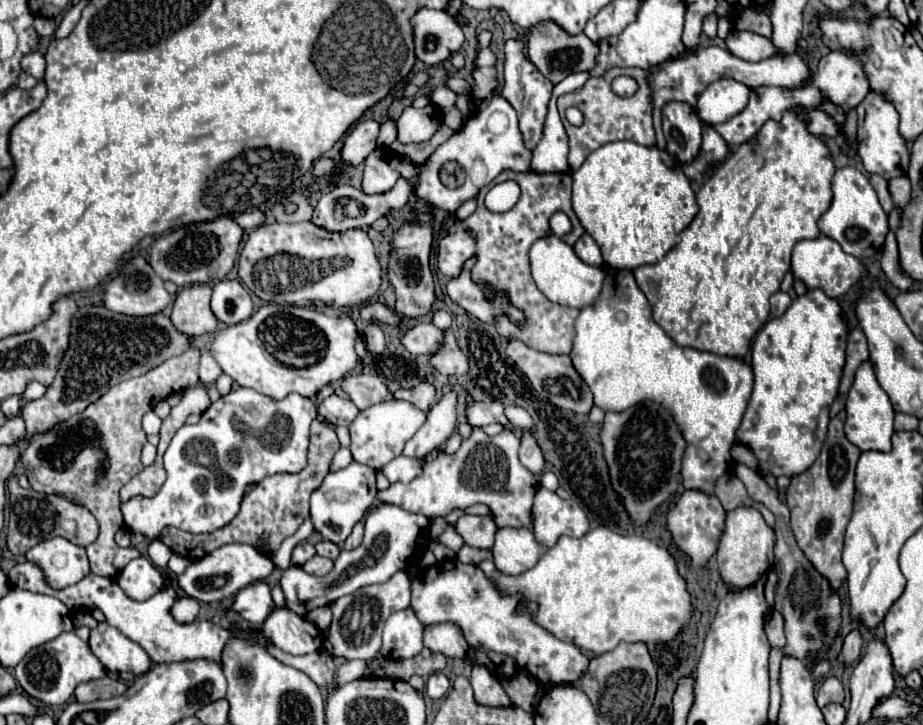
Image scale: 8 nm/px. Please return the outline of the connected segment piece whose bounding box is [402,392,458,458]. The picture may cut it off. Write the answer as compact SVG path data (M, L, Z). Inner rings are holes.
M456 392L446 394L438 404L434 404L424 426L414 434L414 438L408 440L402 454L408 458L424 458L432 450L442 448L456 428L456 404Z

